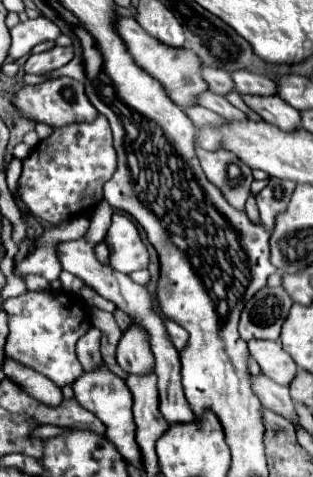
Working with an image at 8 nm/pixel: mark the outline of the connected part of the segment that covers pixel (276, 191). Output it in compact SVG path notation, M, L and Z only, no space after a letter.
M273 177L267 187L257 195L257 207L261 213L261 223L271 231L275 225L277 213L283 213L287 209L289 197L295 189L293 181L283 181Z

